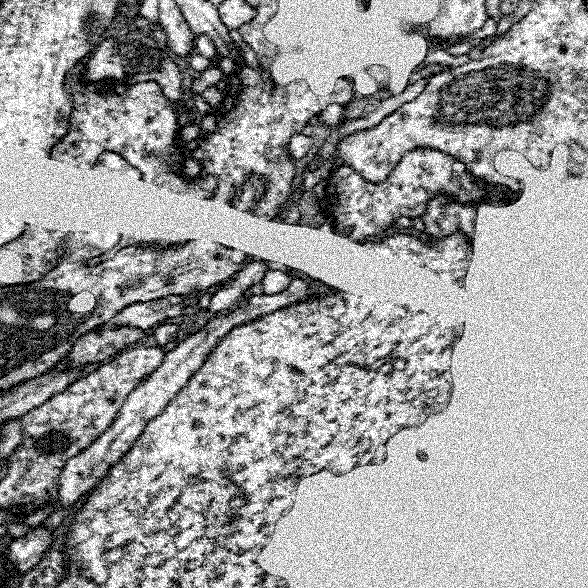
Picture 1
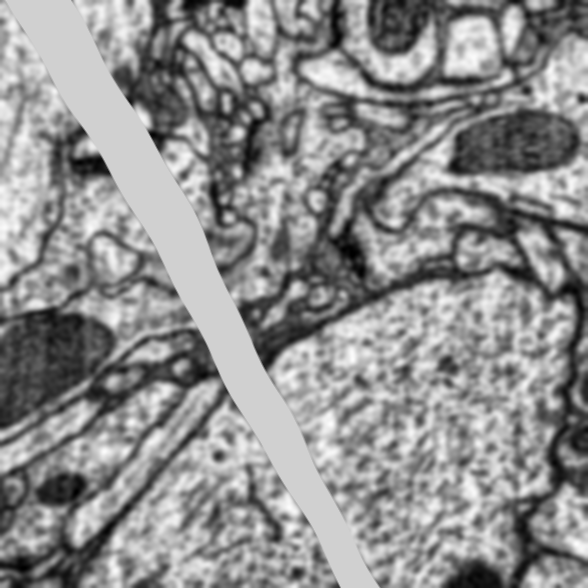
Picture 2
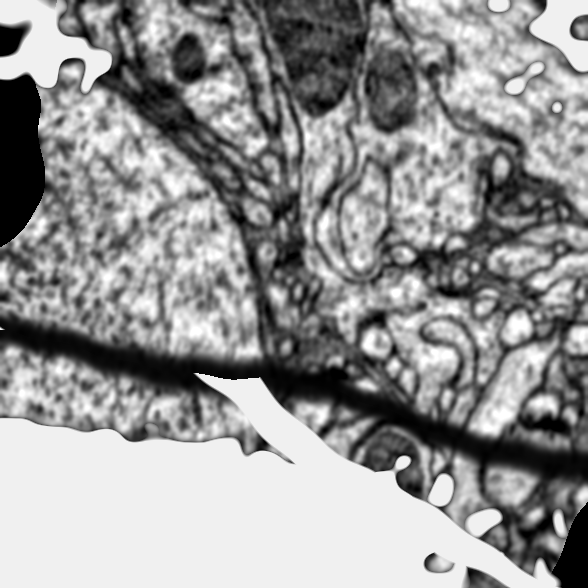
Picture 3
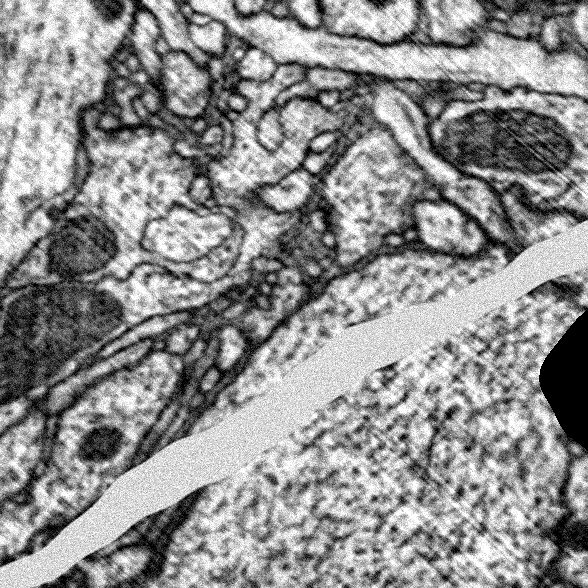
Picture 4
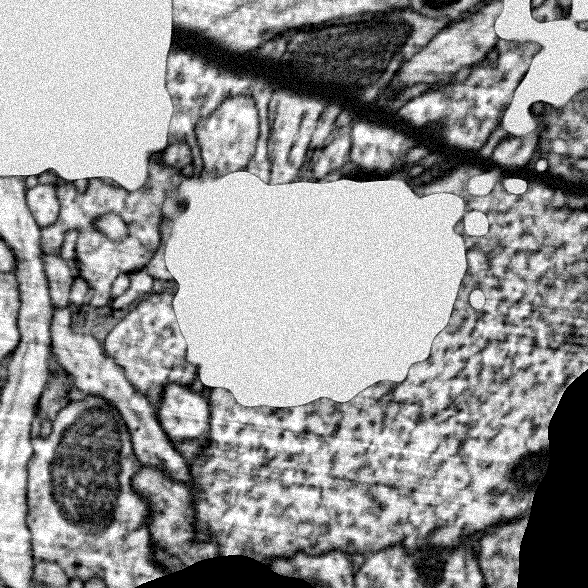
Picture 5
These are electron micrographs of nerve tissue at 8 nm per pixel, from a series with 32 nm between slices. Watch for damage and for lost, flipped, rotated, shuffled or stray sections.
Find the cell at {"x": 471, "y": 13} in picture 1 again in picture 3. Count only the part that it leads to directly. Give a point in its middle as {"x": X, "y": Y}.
{"x": 512, "y": 479}

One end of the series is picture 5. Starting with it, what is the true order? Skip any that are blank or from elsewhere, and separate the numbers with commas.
5, 4, 3, 2, 1

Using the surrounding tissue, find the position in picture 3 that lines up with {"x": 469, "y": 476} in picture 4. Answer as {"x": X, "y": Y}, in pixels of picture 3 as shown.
{"x": 93, "y": 386}

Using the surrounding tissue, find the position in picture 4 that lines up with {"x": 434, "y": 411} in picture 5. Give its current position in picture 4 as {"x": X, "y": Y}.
{"x": 431, "y": 511}

